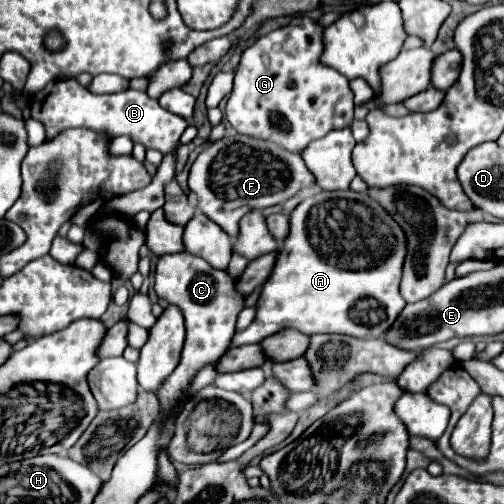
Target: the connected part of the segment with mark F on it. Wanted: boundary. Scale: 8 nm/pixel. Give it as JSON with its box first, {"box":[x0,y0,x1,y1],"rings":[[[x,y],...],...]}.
{"box":[189,134,315,240],"rings":[[[243,134],[221,138],[207,146],[189,172],[189,188],[197,194],[197,208],[217,222],[233,240],[237,238],[237,224],[245,212],[283,204],[311,184],[315,184],[315,178],[299,154]]]}

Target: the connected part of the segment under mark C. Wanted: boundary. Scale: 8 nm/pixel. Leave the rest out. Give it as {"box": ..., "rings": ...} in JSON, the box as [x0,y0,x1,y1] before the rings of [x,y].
{"box":[155,252,245,420],"rings":[[[191,252],[165,254],[159,258],[155,272],[155,292],[159,298],[167,300],[183,312],[187,328],[187,340],[181,352],[181,362],[157,392],[161,400],[159,420],[169,416],[171,408],[185,396],[185,390],[191,386],[191,380],[195,378],[197,370],[209,364],[211,360],[221,358],[229,348],[231,338],[235,334],[237,316],[245,308],[245,296],[237,292],[235,284],[237,278],[233,278],[227,270],[217,270],[207,260],[201,260],[201,256],[193,256]]]}

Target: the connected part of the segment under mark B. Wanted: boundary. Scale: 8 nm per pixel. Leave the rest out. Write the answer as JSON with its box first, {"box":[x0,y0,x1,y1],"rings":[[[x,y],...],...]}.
{"box":[31,80,189,154],"rings":[[[67,80],[67,82],[57,82],[49,86],[49,94],[37,96],[31,104],[31,116],[39,122],[45,124],[47,138],[55,138],[61,130],[65,128],[91,128],[91,130],[105,130],[111,138],[115,136],[131,136],[133,142],[145,144],[145,148],[155,148],[163,154],[171,152],[177,148],[179,138],[183,130],[189,126],[187,120],[181,120],[181,116],[173,116],[173,112],[165,112],[165,108],[159,106],[157,100],[149,98],[147,92],[137,92],[133,88],[127,88],[117,94],[107,94],[107,96],[97,96],[85,90],[79,82]]]}

